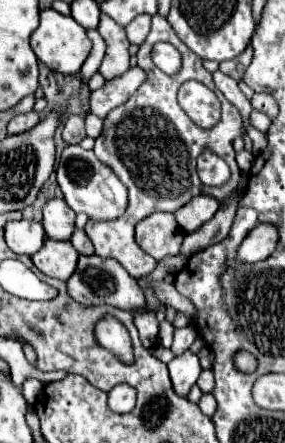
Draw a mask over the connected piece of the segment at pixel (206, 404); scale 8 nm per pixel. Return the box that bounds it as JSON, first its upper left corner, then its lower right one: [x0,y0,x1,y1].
[198,393,217,417]

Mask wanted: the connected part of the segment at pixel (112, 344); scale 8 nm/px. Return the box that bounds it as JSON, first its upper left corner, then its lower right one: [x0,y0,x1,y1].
[94,315,134,365]

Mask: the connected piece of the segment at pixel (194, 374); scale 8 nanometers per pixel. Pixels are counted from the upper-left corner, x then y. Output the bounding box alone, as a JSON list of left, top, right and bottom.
[168,351,202,395]

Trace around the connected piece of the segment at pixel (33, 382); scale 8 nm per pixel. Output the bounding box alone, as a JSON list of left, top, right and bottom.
[22,377,42,405]

